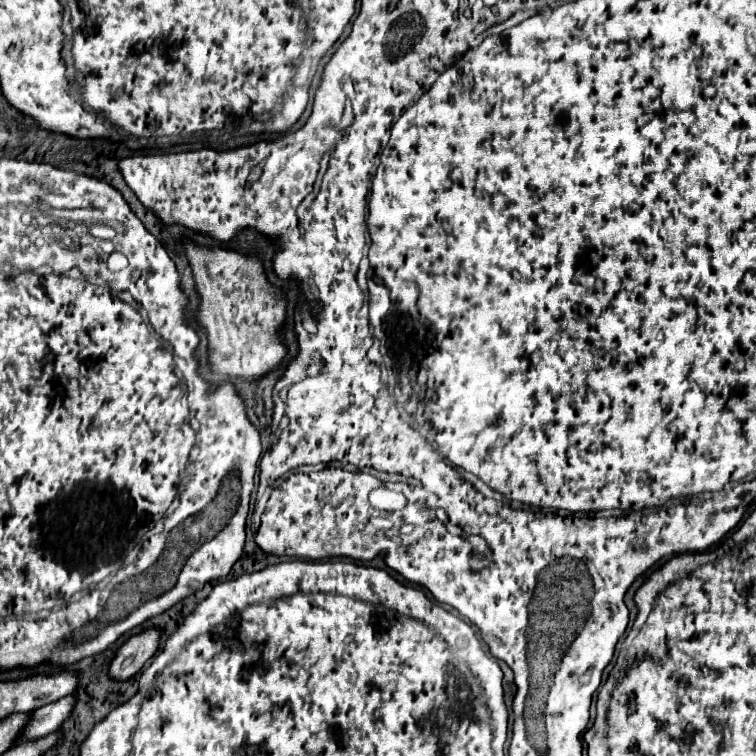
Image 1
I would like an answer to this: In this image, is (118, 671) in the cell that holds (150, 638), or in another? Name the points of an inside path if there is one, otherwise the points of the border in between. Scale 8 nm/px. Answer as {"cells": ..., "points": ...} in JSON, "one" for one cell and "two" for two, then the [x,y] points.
{"cells":"one","points":[[119,660]]}

